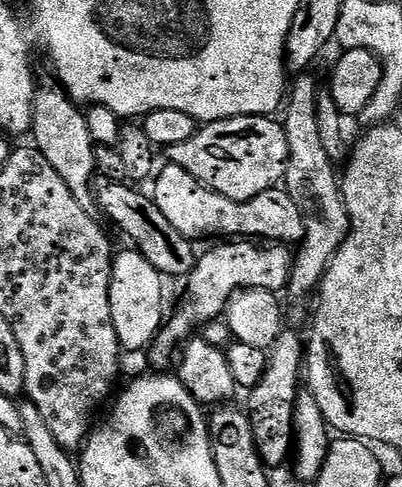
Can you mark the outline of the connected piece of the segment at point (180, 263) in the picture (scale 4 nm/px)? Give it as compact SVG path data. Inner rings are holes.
M105 177L98 179L97 186L98 209L100 211L103 209L104 216L113 225L120 226L131 237L130 245L140 250L145 260L153 264L153 268L157 268L164 276L170 276L170 274L186 276L190 273L197 259L197 250L191 247L194 246L192 239L173 228L151 196L146 193L143 195L134 185L111 182Z

